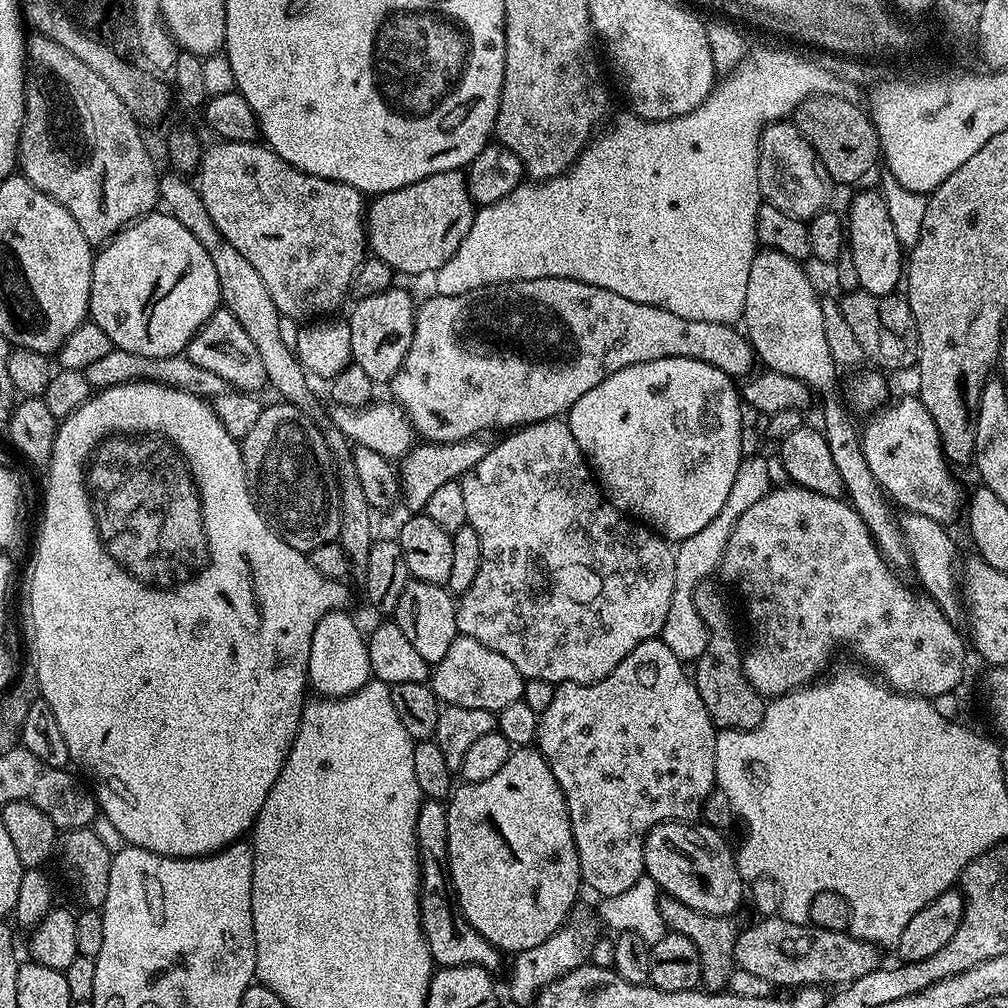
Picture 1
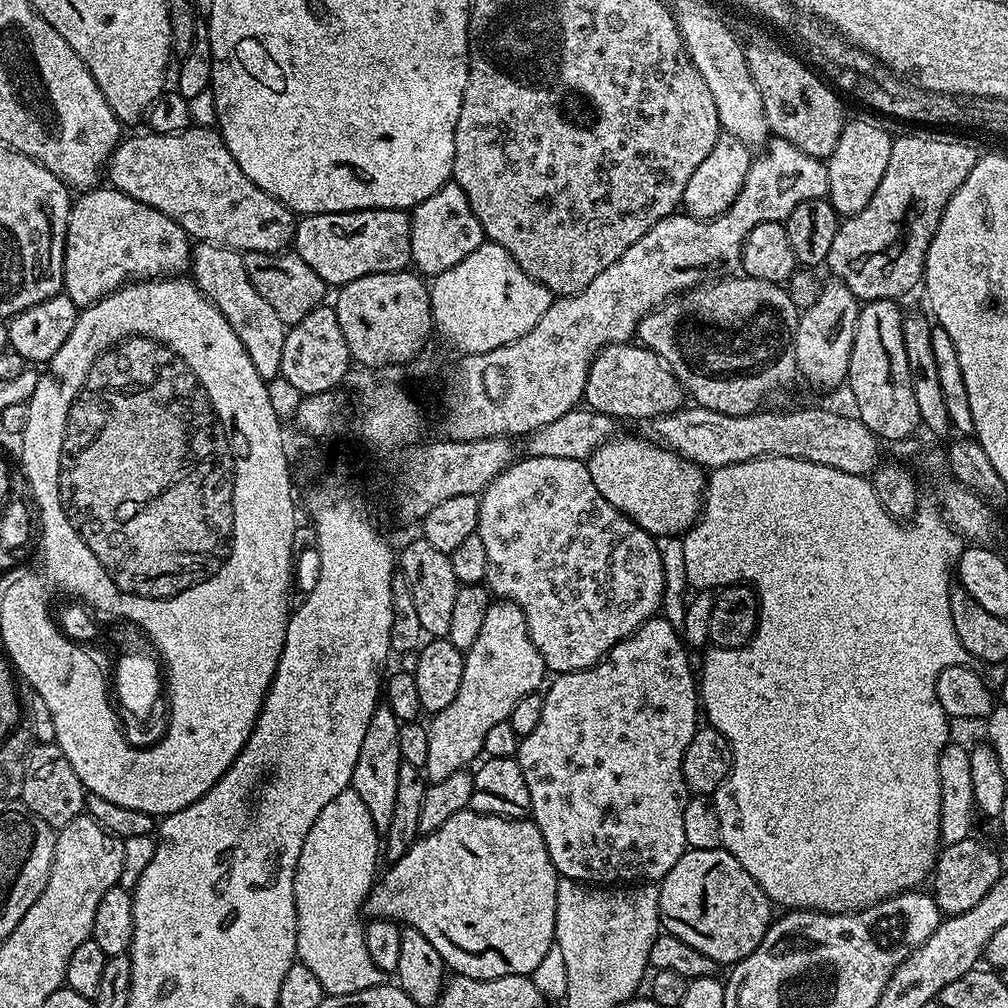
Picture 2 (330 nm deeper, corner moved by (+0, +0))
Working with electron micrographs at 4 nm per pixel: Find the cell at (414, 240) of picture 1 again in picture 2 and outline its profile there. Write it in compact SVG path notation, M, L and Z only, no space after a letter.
M361 208L358 212L313 212L296 221L294 251L296 255L322 278L325 285L343 286L358 278L366 278L379 272L403 272L412 264L410 230L412 217L399 208Z

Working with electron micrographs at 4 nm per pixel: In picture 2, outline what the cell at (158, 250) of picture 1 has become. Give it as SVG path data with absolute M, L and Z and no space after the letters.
M97 186L91 190L81 191L77 196L80 197L77 200L75 197L68 209L62 289L63 295L71 298L77 309L89 308L103 296L117 292L129 282L176 278L189 271L194 244L188 233L182 230L182 226L174 222L174 218L166 218L166 214L111 186Z

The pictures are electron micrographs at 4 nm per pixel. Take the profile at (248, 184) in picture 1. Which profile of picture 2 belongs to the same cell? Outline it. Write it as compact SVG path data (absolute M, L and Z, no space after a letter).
M193 126L175 136L143 134L121 139L108 159L106 180L138 202L174 218L193 241L221 244L236 252L282 252L293 243L297 217L266 194L234 162L215 127Z

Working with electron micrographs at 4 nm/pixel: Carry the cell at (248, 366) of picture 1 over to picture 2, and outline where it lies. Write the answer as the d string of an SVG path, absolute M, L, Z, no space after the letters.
M197 243L192 250L190 276L203 296L207 296L209 302L224 315L226 322L230 322L261 378L267 382L279 377L286 326L282 318L274 314L270 302L266 302L266 298L254 290L254 282L250 282L246 274L244 253L221 244Z

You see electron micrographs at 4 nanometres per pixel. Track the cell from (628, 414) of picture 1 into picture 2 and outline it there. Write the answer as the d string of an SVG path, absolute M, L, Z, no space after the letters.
M620 435L605 440L586 461L598 494L651 536L679 537L687 532L702 511L706 476L700 465L683 460L677 452L661 448L643 435Z

